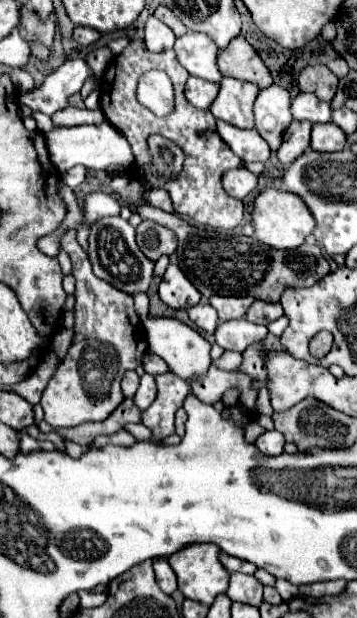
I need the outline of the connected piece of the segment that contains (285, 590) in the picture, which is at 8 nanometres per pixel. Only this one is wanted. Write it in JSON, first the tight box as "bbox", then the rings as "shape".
{"bbox":[275,579,299,599],"shape":[[[275,579],[275,589],[279,591],[279,595],[281,595],[283,599],[291,599],[291,597],[297,597],[297,595],[299,595],[299,593],[297,593],[297,587],[295,587],[293,583],[285,581],[285,579]]]}

